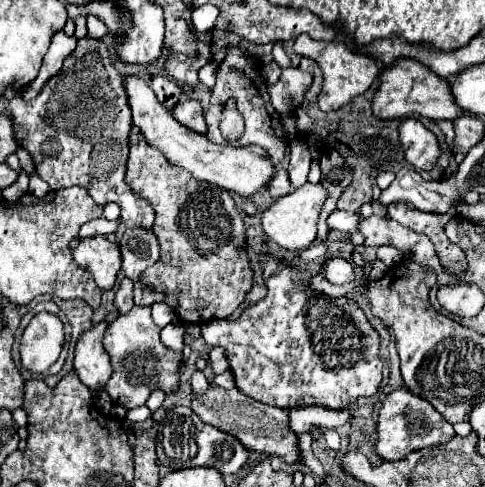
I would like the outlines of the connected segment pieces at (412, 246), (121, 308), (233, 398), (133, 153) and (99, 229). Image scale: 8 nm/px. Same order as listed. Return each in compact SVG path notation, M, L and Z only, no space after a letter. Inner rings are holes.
M371 215L371 217L361 217L361 225L359 225L359 233L365 235L365 245L371 247L379 247L379 245L393 245L397 249L401 249L407 257L413 255L413 261L419 265L429 265L437 271L437 287L443 287L447 283L453 283L453 275L445 273L433 243L429 241L427 235L423 233L415 233L403 225L399 225L397 221L387 221L383 215Z
M123 281L115 293L115 307L119 313L127 313L133 307L133 283Z
M209 385L207 393L203 395L195 395L191 409L209 425L231 433L235 439L241 441L243 447L247 447L249 451L267 451L267 453L281 453L281 459L287 465L297 465L303 463L301 451L299 451L299 441L295 431L291 431L289 427L289 411L287 409L279 409L279 407L271 407L271 405L263 405L255 399L249 399L247 395L239 393L237 389L221 389L215 385Z
M131 131L127 143L127 185L135 193L151 201L155 209L153 231L157 233L159 243L163 245L163 259L141 273L143 283L151 285L155 291L165 293L165 303L175 309L177 317L183 323L203 325L211 319L231 317L253 287L253 269L245 251L245 225L241 221L233 197L225 189L219 189L217 185L207 185L205 181L197 181L185 169L171 165L167 157L159 149L151 147L141 133Z
M95 219L91 223L85 223L79 231L79 237L87 237L87 235L107 235L115 233L119 221L110 221L107 219Z

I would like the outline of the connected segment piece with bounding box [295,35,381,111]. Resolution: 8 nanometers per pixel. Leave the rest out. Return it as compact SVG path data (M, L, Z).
M299 35L295 39L295 53L315 59L323 71L323 89L319 95L319 107L323 111L333 111L349 103L353 97L365 93L373 83L377 83L381 75L381 69L377 67L377 63L371 57L349 51L343 43L325 43L325 41L315 41L307 35Z

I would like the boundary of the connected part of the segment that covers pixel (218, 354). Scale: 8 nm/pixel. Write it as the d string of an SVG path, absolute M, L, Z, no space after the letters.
M211 349L209 353L209 367L215 375L219 375L229 370L229 361L225 356L224 349Z

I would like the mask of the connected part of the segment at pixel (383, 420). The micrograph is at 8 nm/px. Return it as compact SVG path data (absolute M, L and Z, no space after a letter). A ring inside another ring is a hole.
M397 389L397 391L391 391L383 401L375 435L377 435L375 451L379 453L379 457L387 461L399 461L399 459L405 459L411 451L417 451L435 443L451 441L455 437L455 431L453 431L453 425L445 421L443 415L429 401L421 399L419 395L413 395L409 389Z

